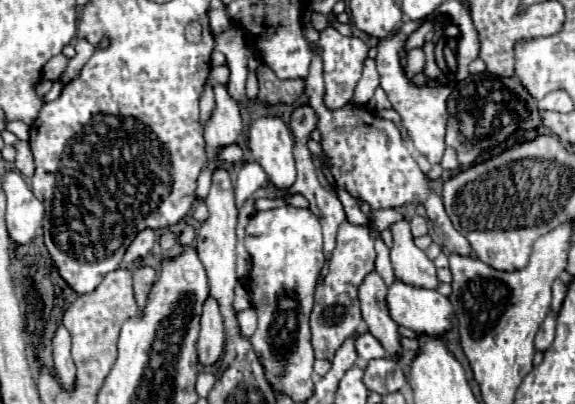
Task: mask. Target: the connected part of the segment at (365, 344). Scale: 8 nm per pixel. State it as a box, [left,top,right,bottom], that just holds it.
[356,331,386,361]

